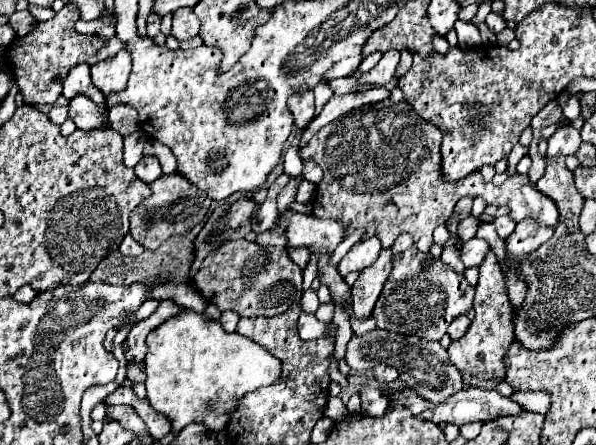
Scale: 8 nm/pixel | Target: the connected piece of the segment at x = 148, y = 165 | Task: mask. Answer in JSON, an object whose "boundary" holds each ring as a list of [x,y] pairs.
{"boundary":[[[144,156],[144,158],[136,164],[134,172],[136,172],[136,176],[138,176],[142,182],[146,182],[146,184],[150,184],[150,182],[154,182],[158,176],[162,176],[160,162],[158,162],[154,156]]]}

